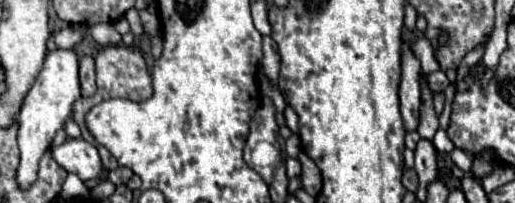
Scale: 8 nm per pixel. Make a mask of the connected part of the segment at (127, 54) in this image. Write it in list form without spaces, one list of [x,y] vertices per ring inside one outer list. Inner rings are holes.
[[[108,45],[108,47],[102,47],[102,49],[98,51],[98,55],[96,55],[96,85],[98,85],[98,89],[96,89],[96,93],[94,93],[92,97],[76,99],[74,109],[72,109],[72,119],[80,125],[80,129],[82,129],[82,139],[86,139],[88,143],[92,143],[92,145],[100,151],[102,165],[104,165],[106,169],[116,169],[116,167],[118,167],[116,159],[108,153],[106,147],[102,147],[100,143],[96,143],[96,141],[92,139],[92,135],[90,135],[90,131],[88,131],[88,127],[86,127],[84,117],[86,117],[86,113],[88,113],[94,105],[98,105],[98,103],[102,103],[102,101],[106,101],[106,99],[122,97],[122,99],[130,99],[130,101],[142,103],[142,101],[146,101],[146,99],[152,97],[152,79],[150,79],[150,73],[148,73],[148,65],[146,65],[146,55],[144,55],[144,51],[138,49],[138,47],[126,47],[126,45]]]

